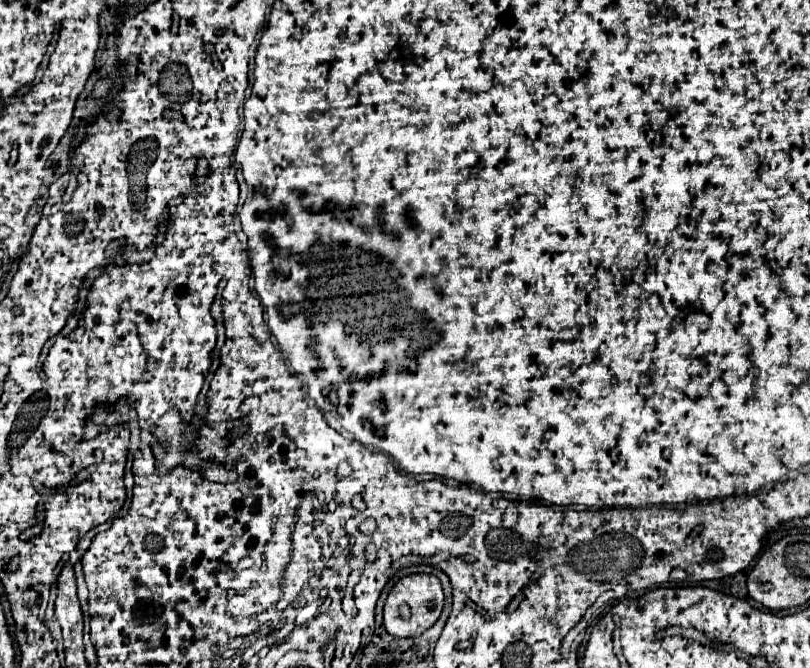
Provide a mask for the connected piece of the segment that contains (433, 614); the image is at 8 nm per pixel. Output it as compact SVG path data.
M415 573L399 579L385 601L385 629L395 637L415 637L433 627L443 609L441 581L431 573Z

